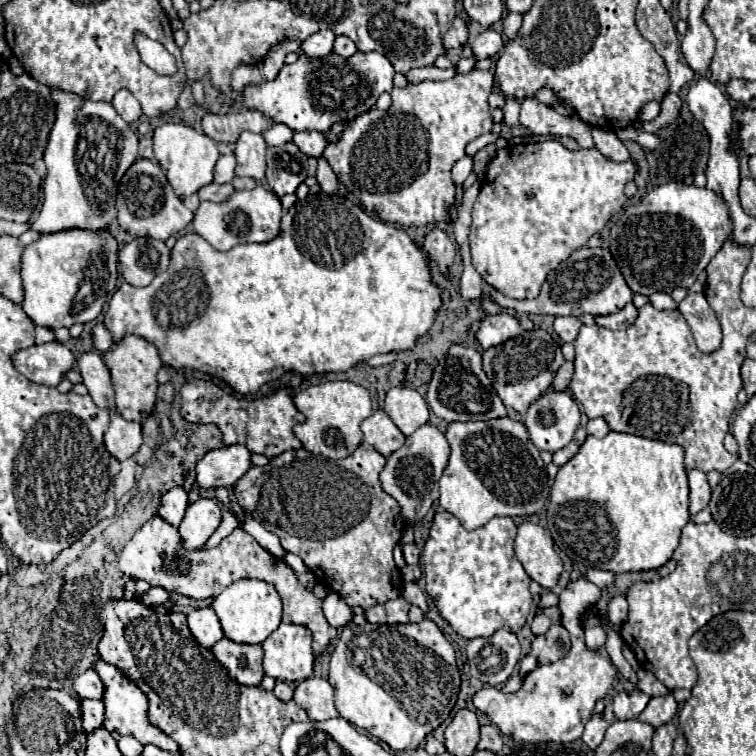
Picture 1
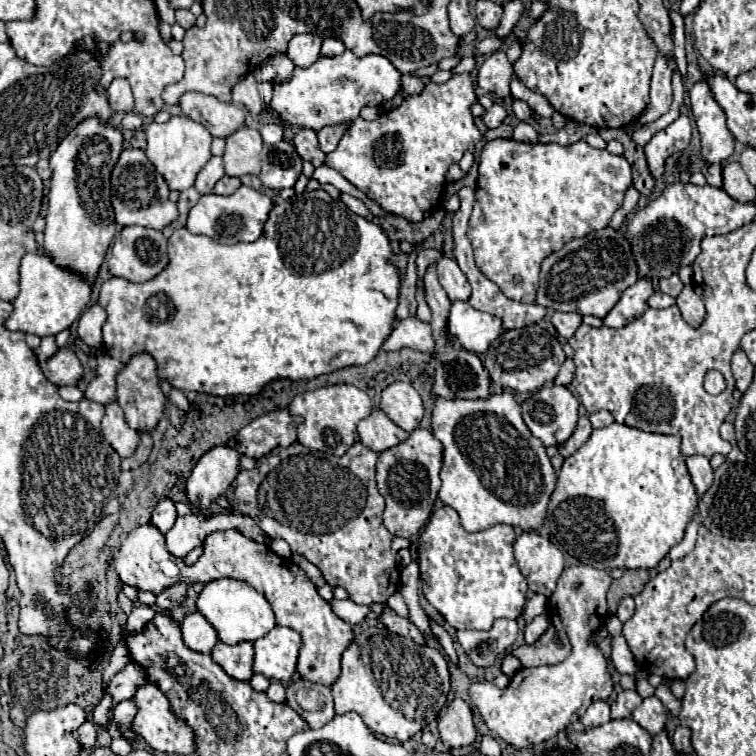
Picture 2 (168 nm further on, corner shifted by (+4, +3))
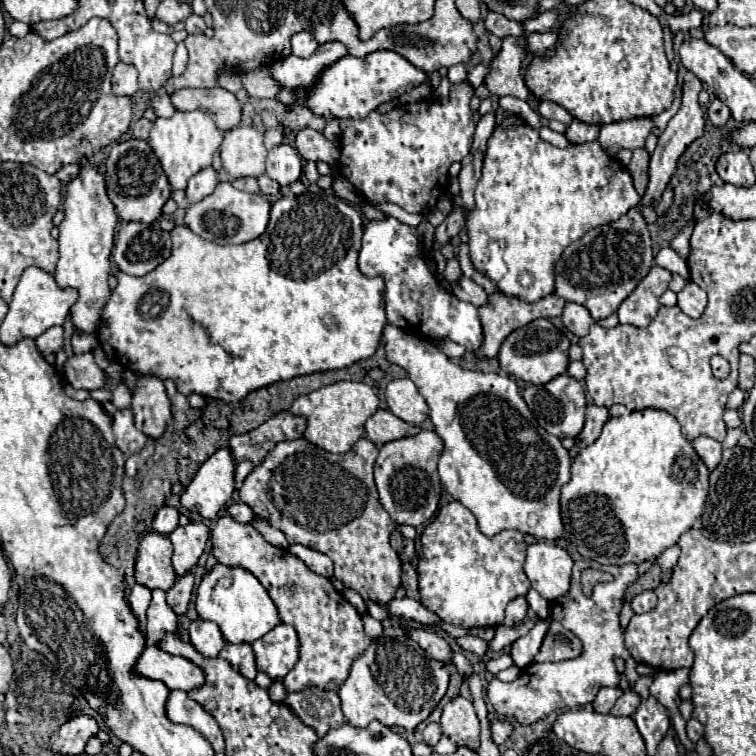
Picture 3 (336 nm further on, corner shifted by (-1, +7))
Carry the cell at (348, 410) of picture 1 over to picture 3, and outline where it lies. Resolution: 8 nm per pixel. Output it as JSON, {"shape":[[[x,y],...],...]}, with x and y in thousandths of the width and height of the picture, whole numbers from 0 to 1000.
{"shape":[[[443,505],[422,516],[414,516],[411,521],[396,524],[388,532],[385,545],[406,553],[403,579],[409,585],[425,590],[427,595],[456,601],[467,593],[467,587],[475,579],[483,577],[483,556],[499,542],[499,537],[501,537],[501,526],[491,511],[480,505]]]}

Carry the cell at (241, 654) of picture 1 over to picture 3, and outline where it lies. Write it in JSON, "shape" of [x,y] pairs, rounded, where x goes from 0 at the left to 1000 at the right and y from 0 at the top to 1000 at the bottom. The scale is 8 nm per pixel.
{"shape":[[[298,852],[295,860],[290,862],[290,870],[298,870],[308,886],[321,892],[329,899],[337,899],[340,894],[340,881],[337,881],[337,865],[332,852]]]}

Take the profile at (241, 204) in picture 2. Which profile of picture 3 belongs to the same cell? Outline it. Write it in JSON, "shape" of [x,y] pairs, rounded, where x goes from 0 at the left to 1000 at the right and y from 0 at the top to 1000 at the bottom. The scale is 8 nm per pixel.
{"shape":[[[290,241],[282,257],[247,275],[245,296],[269,317],[287,323],[321,323],[343,315],[351,307],[356,278],[358,270],[345,257],[327,257],[321,251],[308,249],[303,241]]]}

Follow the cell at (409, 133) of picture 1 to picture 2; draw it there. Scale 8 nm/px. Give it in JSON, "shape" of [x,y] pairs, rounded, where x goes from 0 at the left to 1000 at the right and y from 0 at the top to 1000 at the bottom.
{"shape":[[[619,95],[601,98],[587,111],[569,108],[558,124],[537,130],[526,143],[503,151],[495,161],[471,156],[447,196],[431,206],[431,217],[511,280],[556,294],[582,267],[593,222],[608,214],[616,198],[627,198],[638,183],[622,148],[630,132]]]}

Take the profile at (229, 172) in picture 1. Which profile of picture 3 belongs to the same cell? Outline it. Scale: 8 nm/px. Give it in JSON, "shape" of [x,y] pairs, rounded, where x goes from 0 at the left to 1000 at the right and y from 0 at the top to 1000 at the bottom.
{"shape":[[[276,220],[276,222],[261,228],[261,230],[250,238],[250,246],[247,246],[247,259],[250,259],[253,270],[255,270],[255,267],[263,267],[263,265],[271,262],[271,259],[276,259],[276,257],[284,251],[287,243],[290,243],[290,228],[287,228],[284,222]]]}

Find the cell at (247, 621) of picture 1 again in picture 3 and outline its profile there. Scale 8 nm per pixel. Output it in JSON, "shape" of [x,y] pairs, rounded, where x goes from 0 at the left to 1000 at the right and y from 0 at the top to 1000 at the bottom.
{"shape":[[[284,746],[282,754],[269,762],[261,778],[258,802],[263,817],[284,823],[292,831],[295,844],[306,852],[319,852],[319,849],[332,852],[372,823],[361,794],[356,791],[353,780],[345,775],[343,767],[321,751],[306,751],[295,746]]]}

